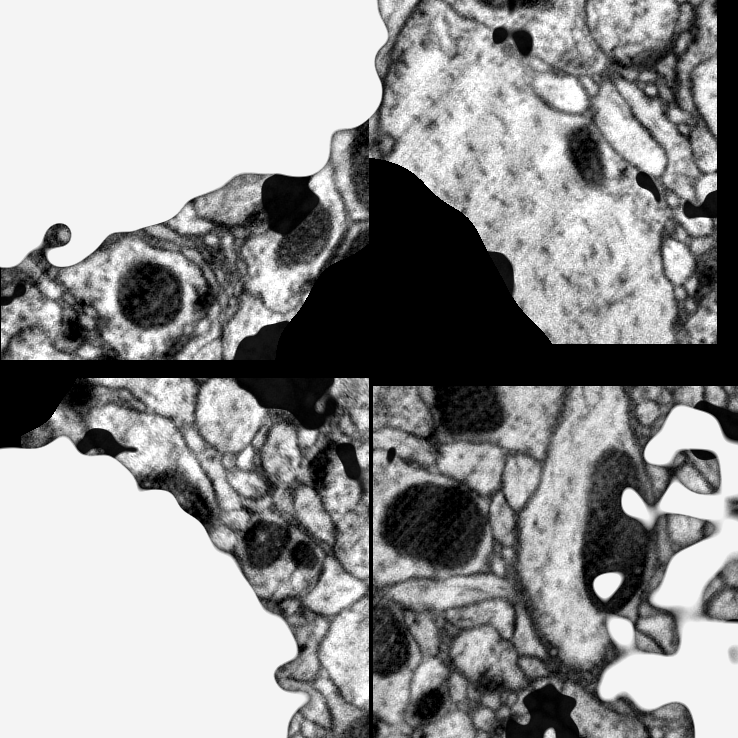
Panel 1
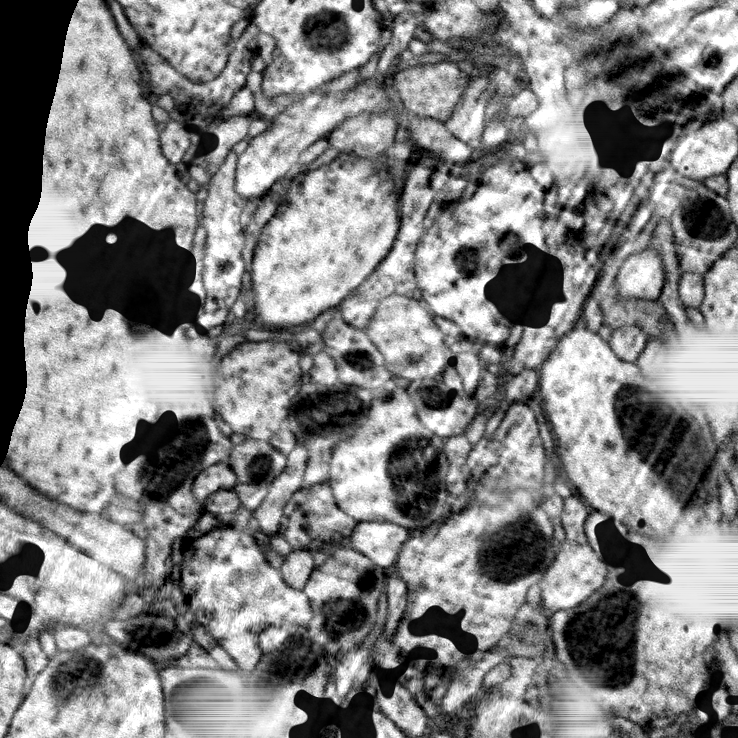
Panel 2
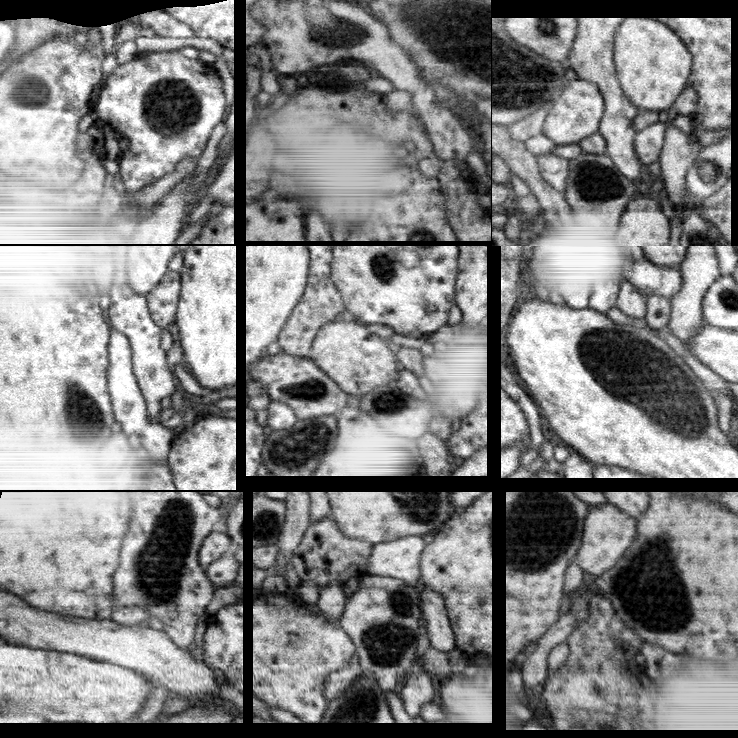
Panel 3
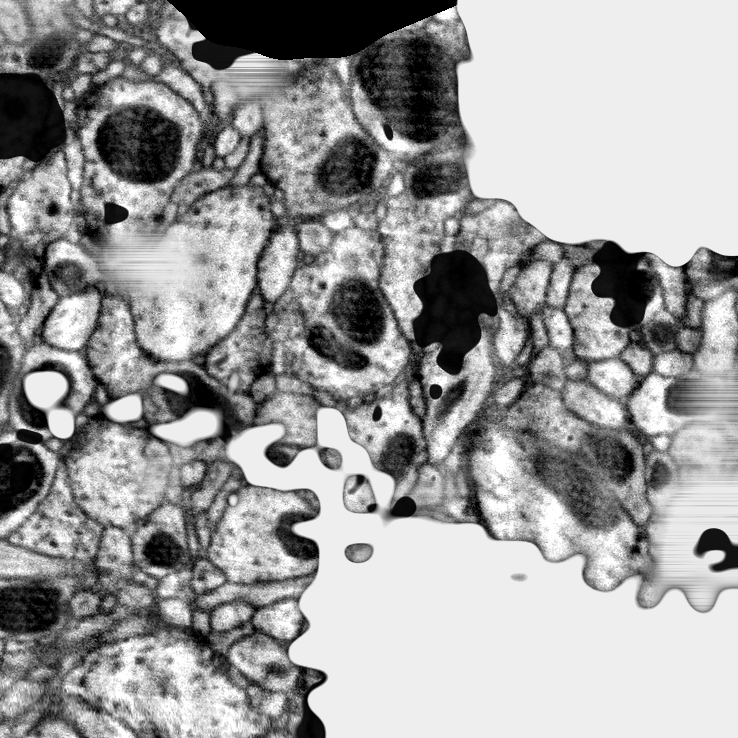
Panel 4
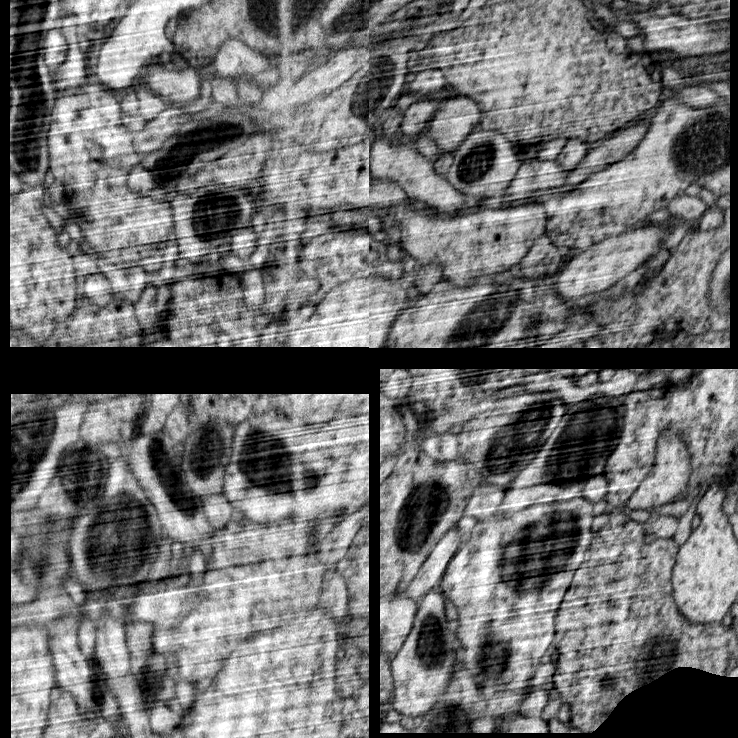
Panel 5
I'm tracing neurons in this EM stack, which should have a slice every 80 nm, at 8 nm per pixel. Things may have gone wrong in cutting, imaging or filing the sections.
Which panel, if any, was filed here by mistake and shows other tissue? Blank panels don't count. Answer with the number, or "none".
5

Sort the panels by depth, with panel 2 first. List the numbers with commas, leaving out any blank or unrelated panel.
2, 3, 1, 4

